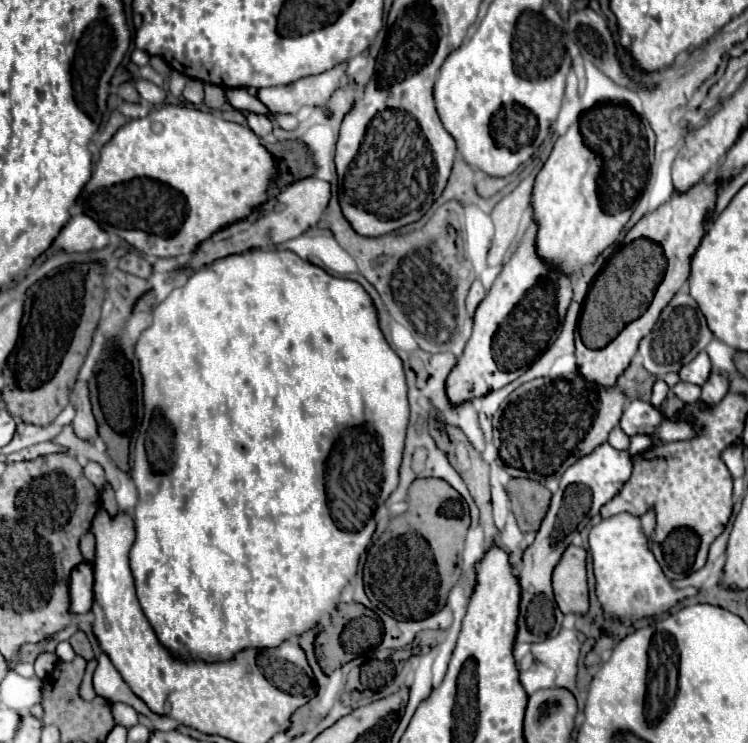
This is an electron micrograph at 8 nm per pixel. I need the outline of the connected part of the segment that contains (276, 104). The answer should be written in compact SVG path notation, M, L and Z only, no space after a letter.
M346 62L316 74L300 78L286 86L260 88L258 98L272 114L296 114L302 106L324 106L332 92L340 86L340 78L346 72Z

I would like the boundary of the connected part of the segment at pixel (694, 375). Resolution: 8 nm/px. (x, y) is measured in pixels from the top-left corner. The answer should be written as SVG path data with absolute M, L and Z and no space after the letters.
M702 350L692 362L684 364L678 374L680 374L680 380L682 380L682 382L692 382L692 384L702 386L702 384L708 380L708 376L710 376L710 368L712 368L712 366L710 366L710 358L708 358L708 354Z

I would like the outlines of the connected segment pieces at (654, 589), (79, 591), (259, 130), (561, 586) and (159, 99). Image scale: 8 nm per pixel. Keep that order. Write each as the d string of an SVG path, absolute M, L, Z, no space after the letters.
M624 512L596 524L590 530L590 552L594 560L596 596L608 618L618 618L624 624L630 624L636 618L670 610L670 606L684 596L670 586L666 576L662 576L662 568L658 568L640 530L640 518L632 514Z
M92 562L78 564L70 576L70 596L72 596L70 610L74 614L84 614L92 608L92 598L94 598L92 586L94 586Z
M250 112L246 118L248 118L248 126L254 130L256 136L262 138L262 136L266 136L268 132L272 132L272 126L274 126L274 124L272 124L272 120L270 120L268 116L260 116L260 114Z
M568 546L552 572L552 588L558 608L564 614L586 614L588 610L588 580L586 580L586 550Z
M138 78L138 80L134 82L134 86L136 86L136 90L140 92L140 96L142 96L144 100L148 100L150 104L162 104L162 102L166 100L166 92L164 92L162 88L158 88L156 84L144 80L144 78Z

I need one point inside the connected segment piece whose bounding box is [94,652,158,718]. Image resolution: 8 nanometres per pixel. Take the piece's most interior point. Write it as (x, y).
(108, 683)

